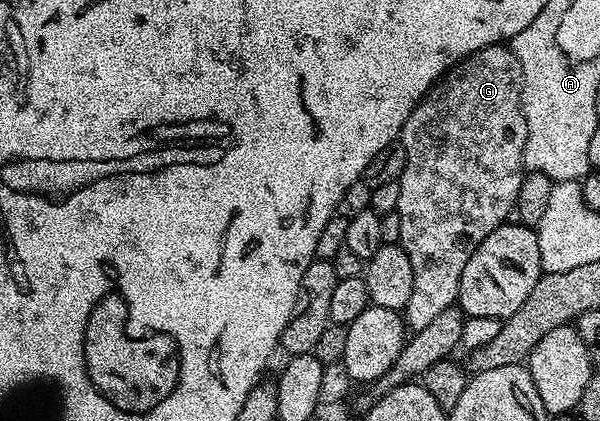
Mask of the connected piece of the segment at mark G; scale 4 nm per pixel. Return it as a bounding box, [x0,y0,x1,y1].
[396,43,528,332]

